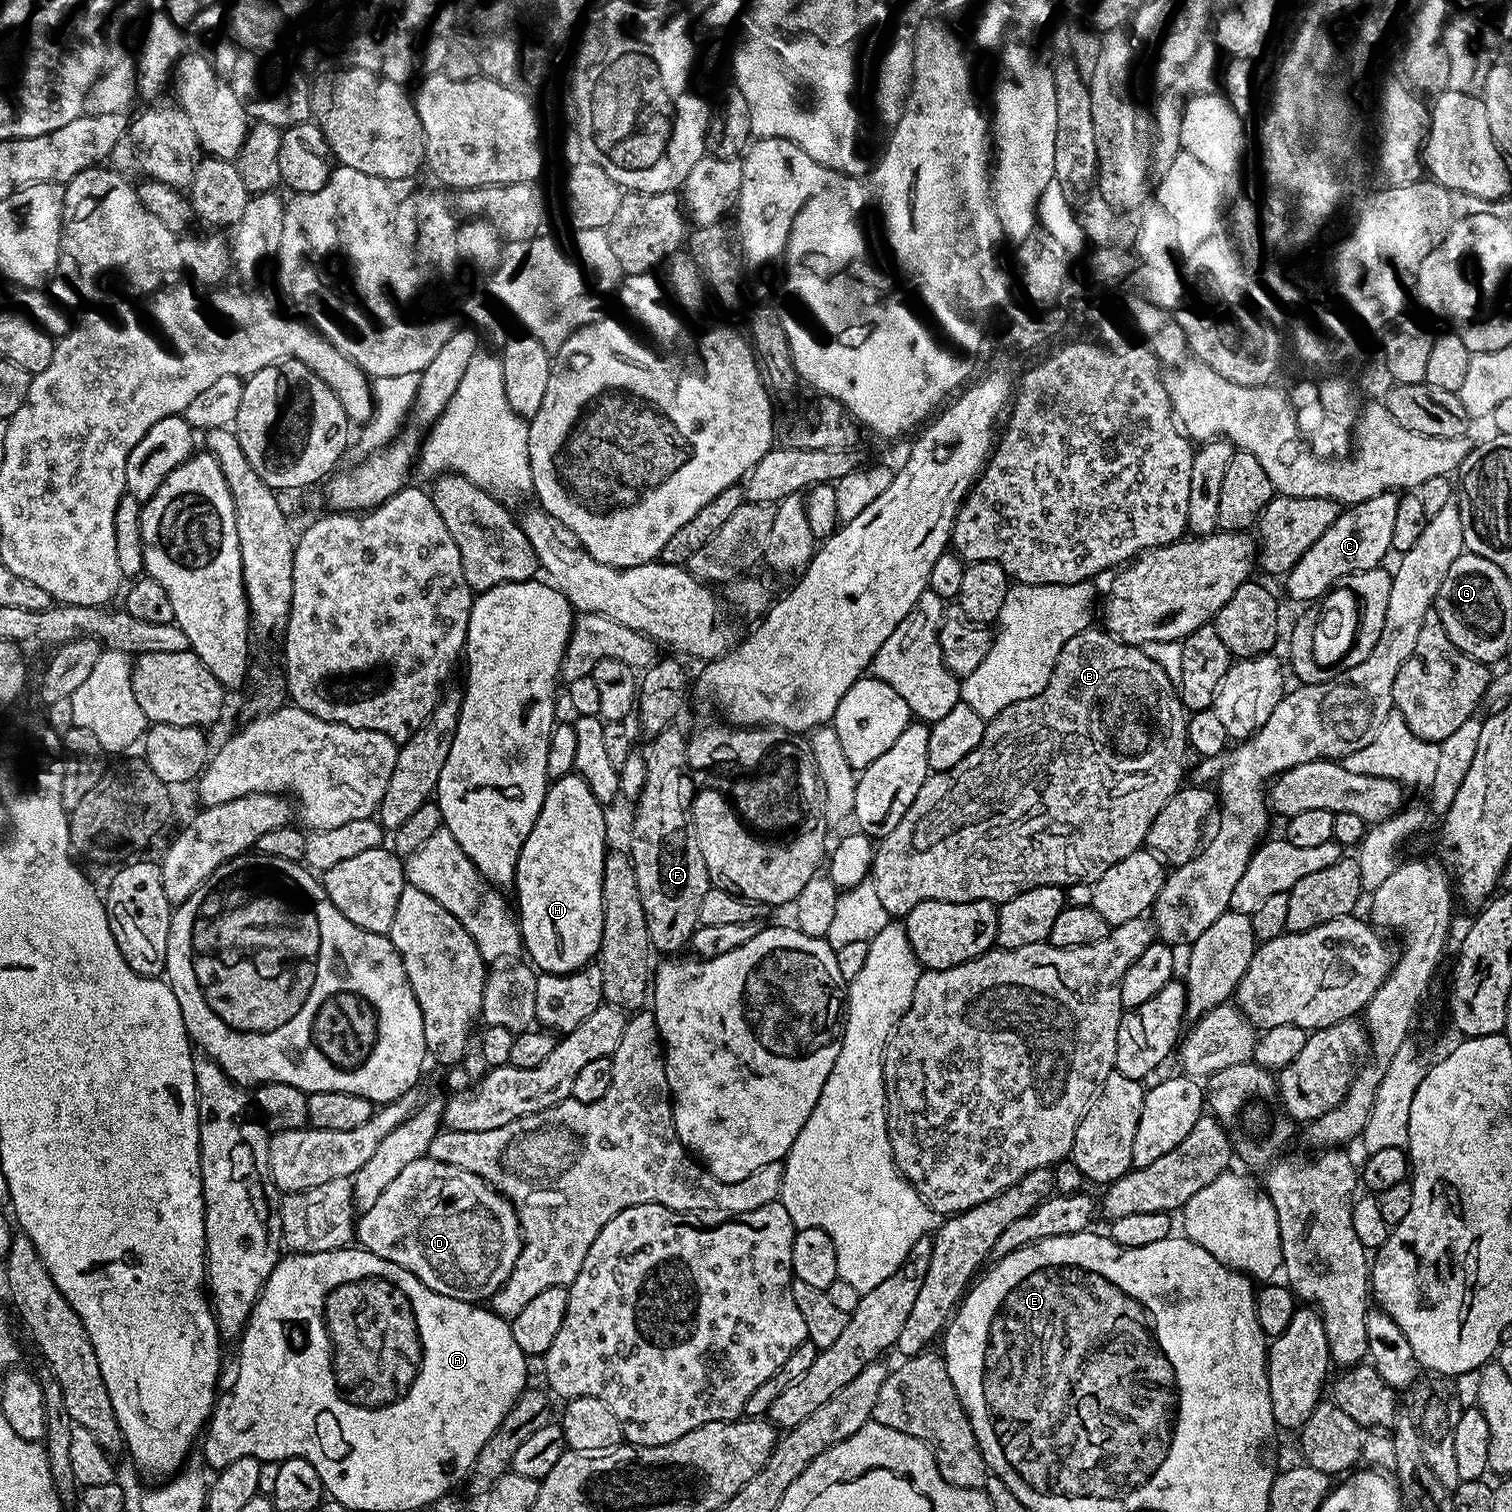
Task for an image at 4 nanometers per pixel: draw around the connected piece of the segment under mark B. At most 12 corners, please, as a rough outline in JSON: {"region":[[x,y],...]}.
{"region":[[1074,634],[875,845],[889,917],[1094,882],[1182,786],[1140,646]]}

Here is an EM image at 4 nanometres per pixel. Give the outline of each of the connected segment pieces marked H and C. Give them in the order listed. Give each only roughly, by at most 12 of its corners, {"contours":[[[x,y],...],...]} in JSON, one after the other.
{"contours":[[[553,779],[514,881],[540,972],[602,942],[605,805]],[[1396,492],[1345,507],[1283,577],[1316,600],[1392,552]]]}

